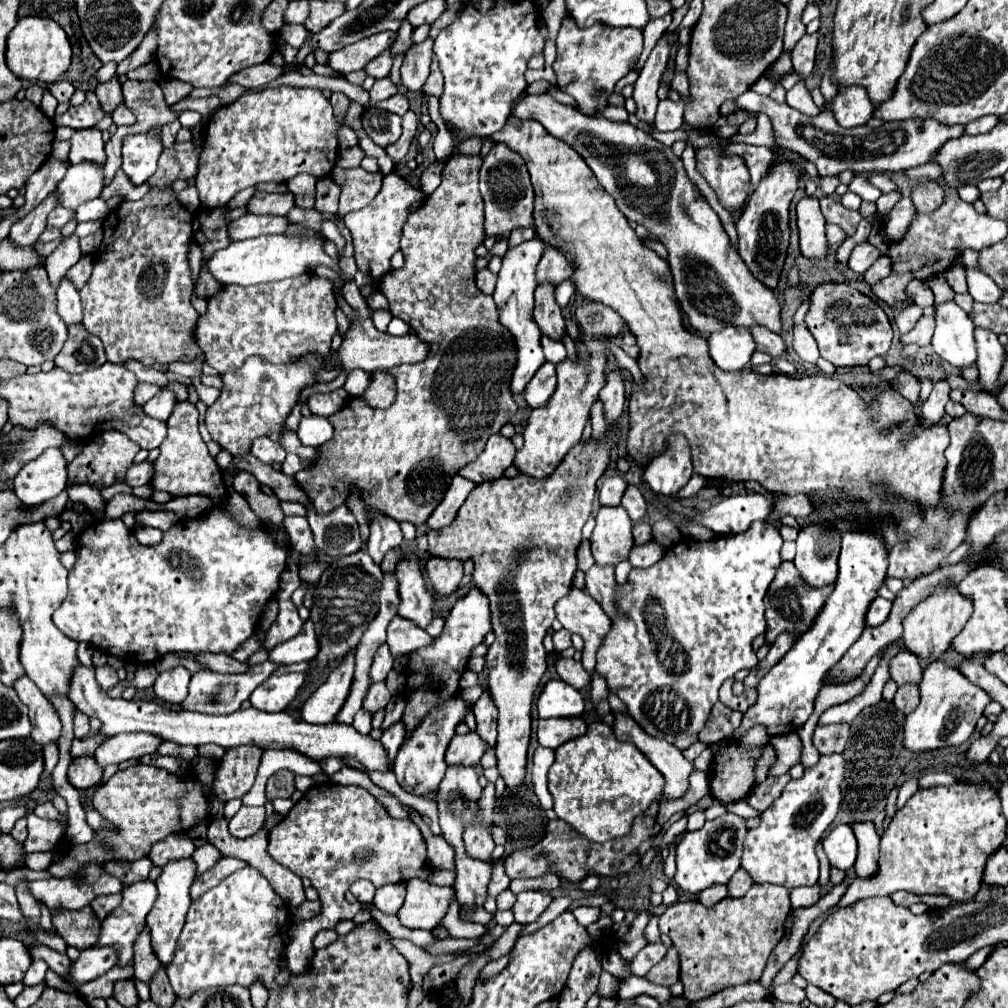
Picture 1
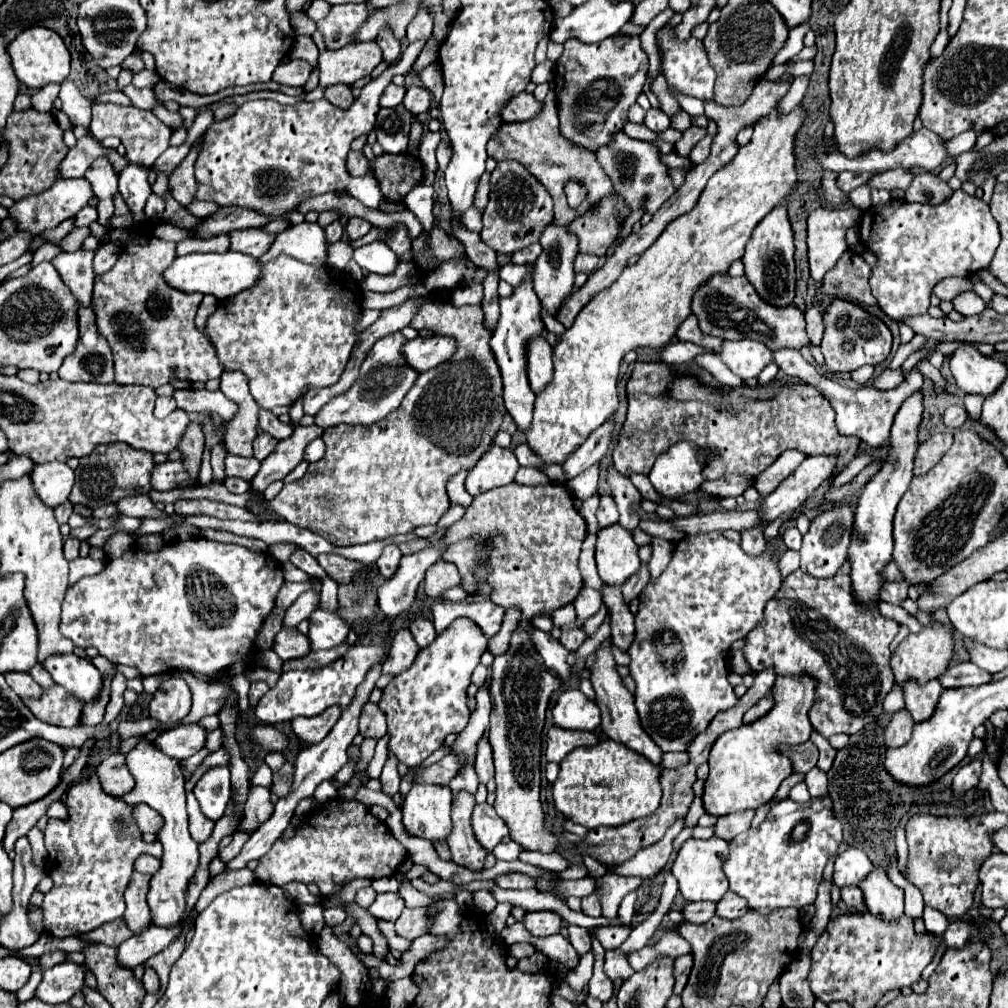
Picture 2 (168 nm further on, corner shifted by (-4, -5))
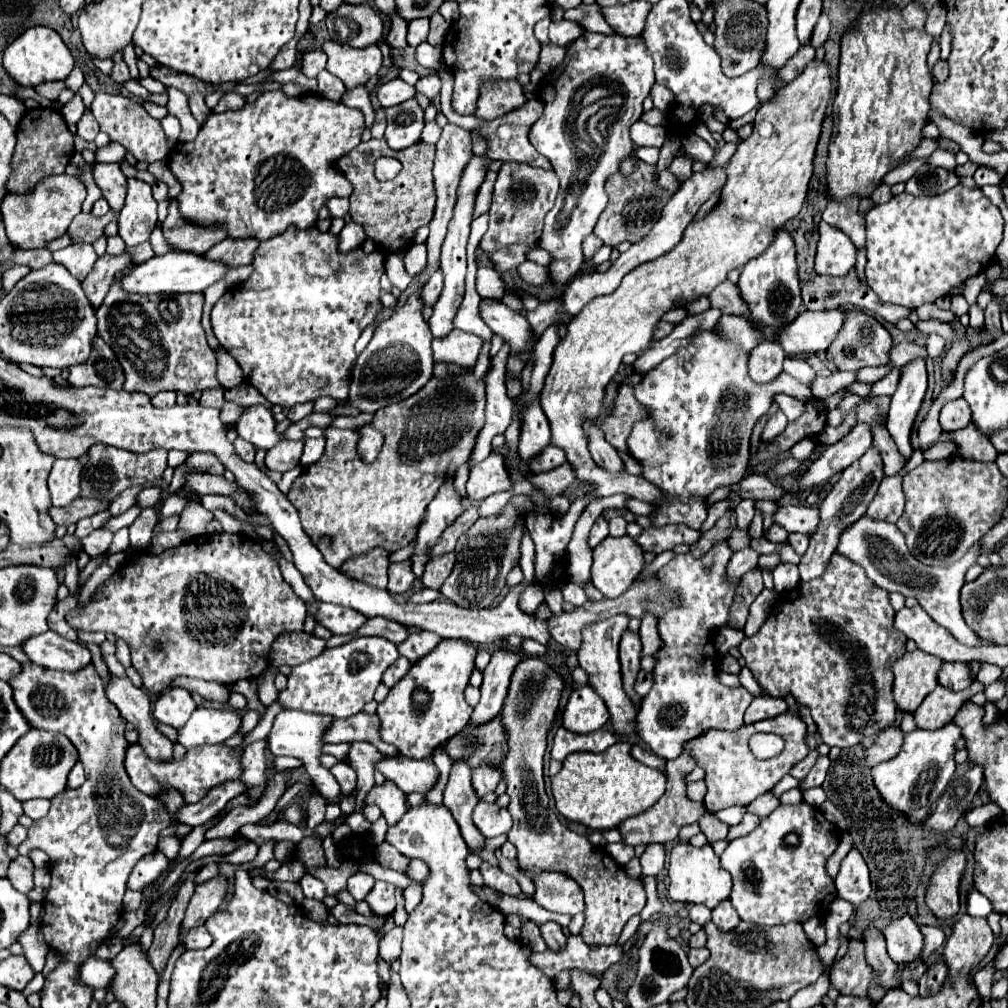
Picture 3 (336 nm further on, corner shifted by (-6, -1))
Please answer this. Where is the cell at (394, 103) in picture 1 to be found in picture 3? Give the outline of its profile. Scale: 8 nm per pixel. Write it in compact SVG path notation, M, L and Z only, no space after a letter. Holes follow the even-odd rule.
M429 74L429 76L425 76L425 78L421 78L419 82L417 82L417 92L421 92L421 94L425 94L429 100L433 100L437 94L439 94L439 90L441 90L441 78L439 78L439 74Z

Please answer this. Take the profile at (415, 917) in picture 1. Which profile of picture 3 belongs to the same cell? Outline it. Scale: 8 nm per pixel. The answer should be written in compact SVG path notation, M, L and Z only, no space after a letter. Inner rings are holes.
M393 928L391 932L387 932L381 942L379 942L379 956L387 962L393 964L399 954L401 954L401 940L403 940L403 928Z

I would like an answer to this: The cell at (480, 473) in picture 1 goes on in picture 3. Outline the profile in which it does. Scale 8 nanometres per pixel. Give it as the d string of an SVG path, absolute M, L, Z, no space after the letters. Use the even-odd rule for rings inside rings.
M489 454L483 462L471 466L467 480L467 498L485 500L491 494L511 488L511 478L505 468L505 458L501 454Z

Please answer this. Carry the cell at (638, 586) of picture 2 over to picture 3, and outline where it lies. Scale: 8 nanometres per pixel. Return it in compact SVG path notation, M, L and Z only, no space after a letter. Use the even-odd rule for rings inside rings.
M621 614L621 616L615 616L615 618L607 618L603 622L595 622L591 626L585 626L583 628L583 644L577 650L577 656L579 656L579 666L589 674L589 684L605 700L605 704L609 708L609 714L611 714L611 720L613 720L615 732L633 740L637 736L635 706L623 690L621 672L619 672L619 654L617 654L619 640L621 640L621 634L625 632L627 624L629 624L629 616Z

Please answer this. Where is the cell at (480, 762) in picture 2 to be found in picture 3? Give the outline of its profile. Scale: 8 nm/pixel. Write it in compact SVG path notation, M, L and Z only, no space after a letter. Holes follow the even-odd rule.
M481 764L477 768L473 768L473 778L471 778L471 784L475 788L475 794L477 798L489 794L489 792L495 792L497 784L501 780L501 774L499 770L487 766L487 764Z

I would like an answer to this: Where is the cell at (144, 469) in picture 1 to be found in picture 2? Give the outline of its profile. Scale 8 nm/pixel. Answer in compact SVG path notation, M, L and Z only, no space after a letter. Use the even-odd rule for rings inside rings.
M163 462L153 468L153 490L171 490L189 480L181 462Z

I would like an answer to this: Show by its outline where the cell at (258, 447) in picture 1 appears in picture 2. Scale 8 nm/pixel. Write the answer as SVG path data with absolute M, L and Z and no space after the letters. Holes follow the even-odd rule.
M259 434L259 436L255 438L255 442L253 442L255 458L257 458L259 462L263 462L263 458L267 458L267 456L275 450L275 446L277 446L277 440L275 440L273 436L269 436L269 434Z

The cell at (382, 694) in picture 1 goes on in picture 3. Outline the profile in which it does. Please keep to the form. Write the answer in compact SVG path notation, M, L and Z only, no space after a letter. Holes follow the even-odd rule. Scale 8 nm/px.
M359 712L359 714L351 716L351 718L347 718L347 720L333 720L331 726L327 728L327 734L323 734L323 742L333 742L333 744L357 742L357 740L371 742L383 754L389 754L389 756L397 756L399 754L393 746L385 744L379 738L377 714L371 716L371 714Z

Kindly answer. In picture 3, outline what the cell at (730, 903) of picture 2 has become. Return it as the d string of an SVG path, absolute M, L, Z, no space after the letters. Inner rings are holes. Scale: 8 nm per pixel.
M725 900L725 902L721 902L715 910L713 910L713 924L719 928L719 930L723 930L723 932L727 932L727 930L735 930L735 926L739 926L739 914L735 914L735 908L731 906L731 902L729 900Z

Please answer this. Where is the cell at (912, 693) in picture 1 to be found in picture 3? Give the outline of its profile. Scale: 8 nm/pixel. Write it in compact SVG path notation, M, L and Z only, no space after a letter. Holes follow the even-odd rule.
M889 726L881 734L877 734L877 740L865 750L865 762L867 766L877 766L879 762L887 762L895 758L903 744L903 732L901 728Z

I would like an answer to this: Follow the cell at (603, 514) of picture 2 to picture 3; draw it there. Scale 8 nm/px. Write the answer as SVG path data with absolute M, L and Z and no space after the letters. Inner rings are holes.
M601 516L595 524L593 524L593 528L591 528L591 532L589 532L589 548L595 548L599 542L603 542L605 538L609 536L609 526L607 526L607 520Z

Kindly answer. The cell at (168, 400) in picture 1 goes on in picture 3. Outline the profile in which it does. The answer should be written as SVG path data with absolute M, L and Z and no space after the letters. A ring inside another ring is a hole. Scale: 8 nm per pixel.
M159 392L151 398L151 404L157 406L157 408L171 408L175 406L175 392Z

